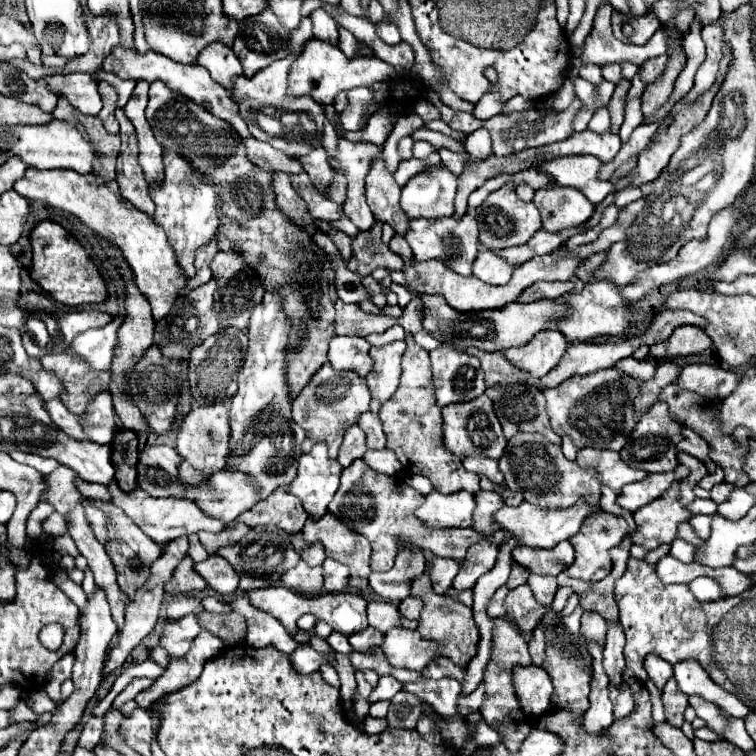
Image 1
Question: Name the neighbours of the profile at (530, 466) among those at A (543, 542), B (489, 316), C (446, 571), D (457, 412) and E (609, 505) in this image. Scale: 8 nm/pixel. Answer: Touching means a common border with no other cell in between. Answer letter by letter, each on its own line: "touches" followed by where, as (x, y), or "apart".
A: touches (558, 508)
B: apart
C: apart
D: touches (503, 451)
E: touches (600, 498)

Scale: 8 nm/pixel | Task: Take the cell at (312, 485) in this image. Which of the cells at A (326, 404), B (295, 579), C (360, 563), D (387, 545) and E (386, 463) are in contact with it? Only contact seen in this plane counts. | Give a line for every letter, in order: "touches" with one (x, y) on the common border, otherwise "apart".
A: touches (326, 449)
B: apart
C: touches (318, 518)
D: touches (336, 490)
E: apart

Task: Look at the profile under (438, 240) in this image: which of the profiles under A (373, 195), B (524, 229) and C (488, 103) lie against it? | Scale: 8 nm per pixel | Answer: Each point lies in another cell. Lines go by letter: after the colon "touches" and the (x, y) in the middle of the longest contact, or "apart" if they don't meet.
A: touches (407, 227)
B: touches (478, 229)
C: apart

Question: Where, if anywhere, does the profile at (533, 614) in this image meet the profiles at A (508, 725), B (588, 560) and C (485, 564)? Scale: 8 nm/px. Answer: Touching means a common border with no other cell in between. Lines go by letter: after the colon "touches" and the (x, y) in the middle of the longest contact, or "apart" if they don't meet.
A: touches (516, 626)
B: apart
C: apart

